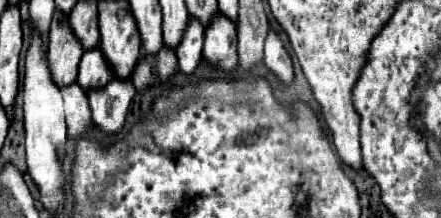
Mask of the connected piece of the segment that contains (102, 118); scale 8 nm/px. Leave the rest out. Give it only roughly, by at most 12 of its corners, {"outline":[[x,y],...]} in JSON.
{"outline":[[132,81],[88,89],[92,121],[118,133],[136,89]]}

